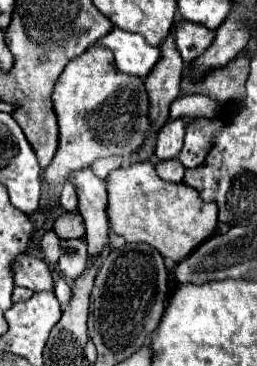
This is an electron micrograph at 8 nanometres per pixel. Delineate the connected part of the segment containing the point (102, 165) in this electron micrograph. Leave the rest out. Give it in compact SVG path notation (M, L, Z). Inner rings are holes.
M112 156L112 158L100 158L100 160L96 160L94 164L92 164L92 170L94 170L94 174L98 176L98 178L106 178L116 166L120 166L122 164L122 158L118 158L118 156Z

